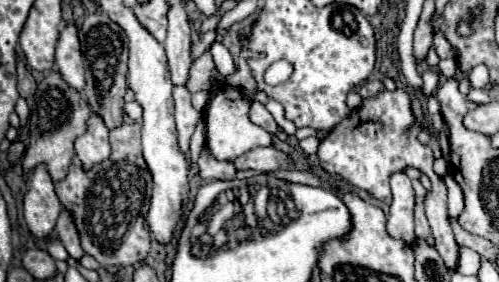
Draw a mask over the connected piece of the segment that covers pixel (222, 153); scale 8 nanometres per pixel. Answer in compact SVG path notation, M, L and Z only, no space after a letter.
M219 86L211 90L211 100L203 108L205 146L217 160L233 162L235 158L257 146L273 146L273 136L249 120L249 108L251 108L251 100L243 94L239 86L227 86L227 88Z

